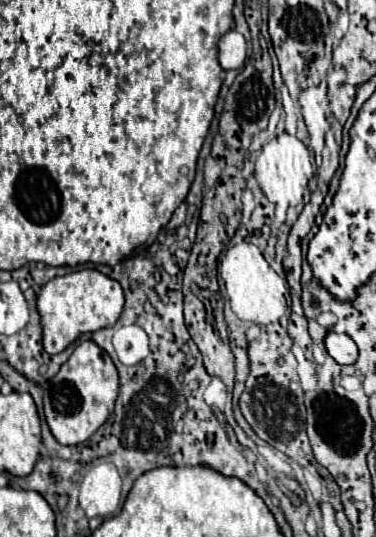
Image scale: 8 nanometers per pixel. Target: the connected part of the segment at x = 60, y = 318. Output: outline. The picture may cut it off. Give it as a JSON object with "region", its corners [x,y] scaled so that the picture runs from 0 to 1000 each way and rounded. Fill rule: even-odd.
{"region":[[[213,503],[138,518],[101,547],[101,585],[112,603],[112,644],[128,659],[160,659],[213,622],[303,607],[330,570],[319,529],[261,503]]]}

